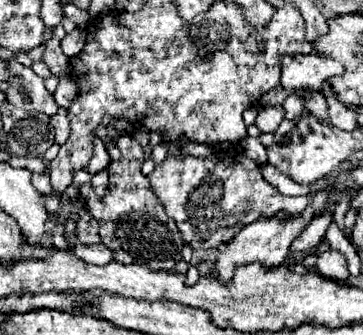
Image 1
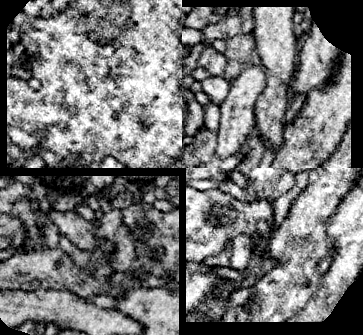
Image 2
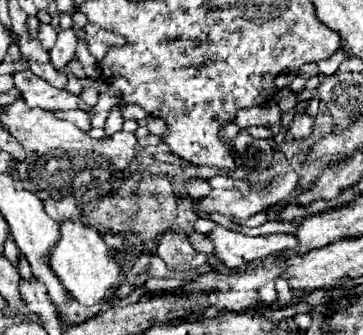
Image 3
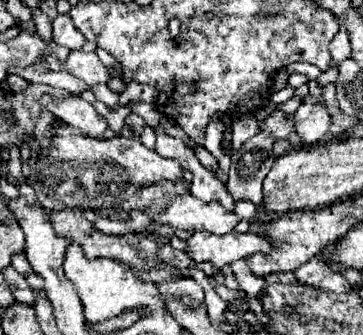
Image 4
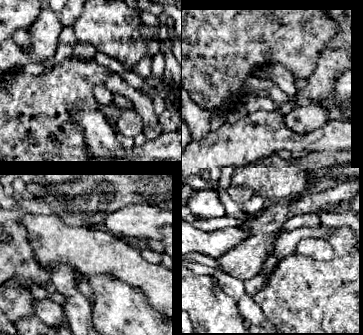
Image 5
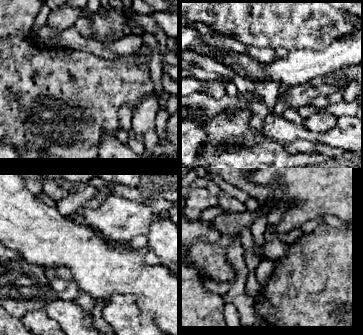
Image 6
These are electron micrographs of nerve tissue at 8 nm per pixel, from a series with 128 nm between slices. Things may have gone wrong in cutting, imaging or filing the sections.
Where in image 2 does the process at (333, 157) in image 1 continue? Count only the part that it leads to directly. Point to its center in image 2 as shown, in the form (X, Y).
(238, 121)

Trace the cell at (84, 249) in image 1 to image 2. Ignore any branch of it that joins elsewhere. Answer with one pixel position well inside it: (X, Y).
(241, 254)

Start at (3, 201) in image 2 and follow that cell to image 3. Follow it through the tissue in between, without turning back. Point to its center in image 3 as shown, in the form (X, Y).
(48, 35)

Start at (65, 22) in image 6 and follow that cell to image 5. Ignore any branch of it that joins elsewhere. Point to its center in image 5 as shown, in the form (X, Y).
(43, 33)

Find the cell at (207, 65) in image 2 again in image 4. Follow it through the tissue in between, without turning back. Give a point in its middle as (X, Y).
(312, 121)

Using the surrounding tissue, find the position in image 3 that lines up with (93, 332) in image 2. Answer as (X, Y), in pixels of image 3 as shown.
(4, 199)

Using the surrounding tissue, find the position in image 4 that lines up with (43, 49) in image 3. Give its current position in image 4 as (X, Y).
(40, 42)

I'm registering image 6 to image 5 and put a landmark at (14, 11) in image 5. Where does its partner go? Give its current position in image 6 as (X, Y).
(12, 4)

